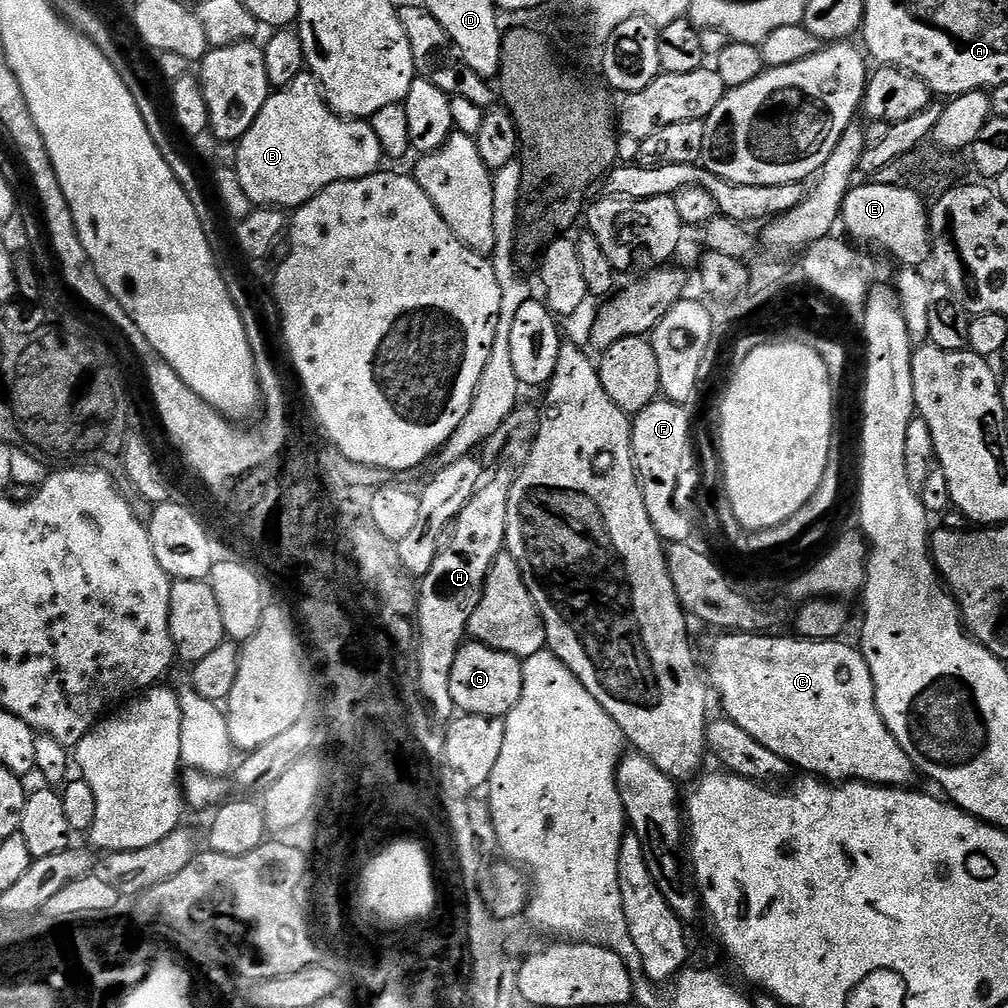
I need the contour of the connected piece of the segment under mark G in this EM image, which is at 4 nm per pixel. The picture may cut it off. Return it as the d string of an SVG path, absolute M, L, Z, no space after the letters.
M461 644L450 674L452 702L461 713L503 718L518 702L523 685L521 657L500 652L485 644Z

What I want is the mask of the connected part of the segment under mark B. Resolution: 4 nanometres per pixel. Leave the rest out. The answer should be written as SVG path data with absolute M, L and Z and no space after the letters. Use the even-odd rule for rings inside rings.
M307 70L298 78L294 78L294 82L269 95L258 118L254 118L254 126L246 130L236 148L237 160L234 167L238 182L242 182L242 190L246 190L246 198L250 198L253 205L281 210L301 208L326 186L339 180L361 180L373 176L381 171L383 164L380 163L385 163L386 160L378 142L378 134L374 134L371 123L360 118L337 116L328 105L316 77Z

